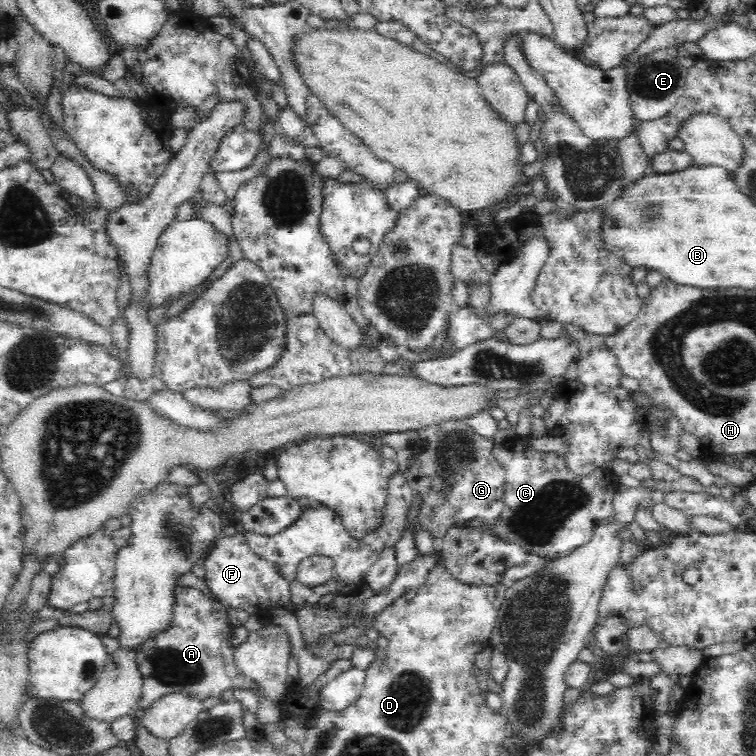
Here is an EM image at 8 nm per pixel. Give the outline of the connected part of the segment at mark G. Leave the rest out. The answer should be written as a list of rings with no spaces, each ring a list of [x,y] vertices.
[[[450,419],[418,430],[378,434],[376,438],[396,450],[399,473],[405,477],[412,490],[422,495],[419,524],[430,531],[435,539],[443,538],[448,530],[463,528],[467,520],[480,519],[488,528],[498,518],[503,509],[505,474],[493,453],[495,442],[476,434],[463,419]]]

